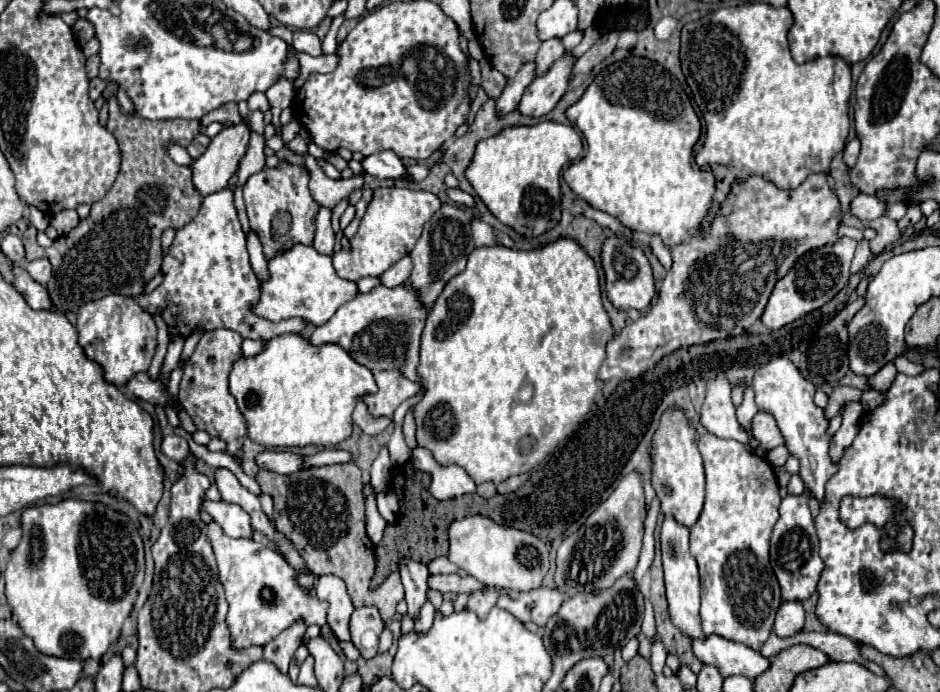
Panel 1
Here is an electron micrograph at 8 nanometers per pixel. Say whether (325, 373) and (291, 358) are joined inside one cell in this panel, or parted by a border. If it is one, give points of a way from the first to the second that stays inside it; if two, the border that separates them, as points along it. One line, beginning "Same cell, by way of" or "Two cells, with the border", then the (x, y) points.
Same cell, by way of (307, 364)

